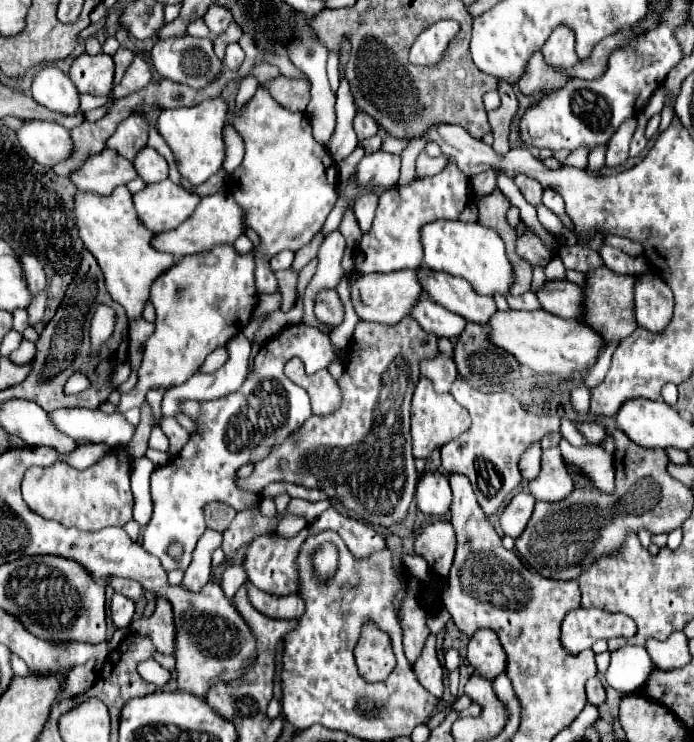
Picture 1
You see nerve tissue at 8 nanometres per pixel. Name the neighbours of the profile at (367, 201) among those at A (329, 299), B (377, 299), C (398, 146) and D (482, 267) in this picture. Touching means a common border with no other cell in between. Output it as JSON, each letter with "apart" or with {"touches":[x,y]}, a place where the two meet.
{"A":"apart","B":"apart","C":"apart","D":"apart"}

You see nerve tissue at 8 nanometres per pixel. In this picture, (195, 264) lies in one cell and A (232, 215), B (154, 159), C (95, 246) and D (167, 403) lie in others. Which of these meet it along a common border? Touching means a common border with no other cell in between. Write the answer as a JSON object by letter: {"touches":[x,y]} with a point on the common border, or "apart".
{"A":{"touches":[206,250]},"B":"apart","C":{"touches":[156,278]},"D":{"touches":[182,382]}}

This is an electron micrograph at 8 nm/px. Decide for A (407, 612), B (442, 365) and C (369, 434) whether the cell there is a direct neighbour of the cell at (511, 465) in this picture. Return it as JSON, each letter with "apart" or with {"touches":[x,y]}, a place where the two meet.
{"A":"apart","B":{"touches":[452,384]},"C":"apart"}

